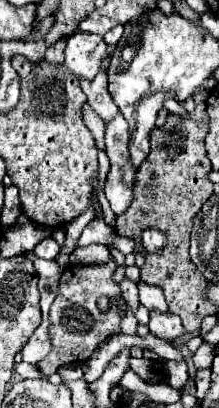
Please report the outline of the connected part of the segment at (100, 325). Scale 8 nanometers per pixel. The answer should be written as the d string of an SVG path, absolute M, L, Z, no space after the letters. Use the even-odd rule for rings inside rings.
M108 260L106 264L98 266L80 266L70 264L64 268L60 276L60 288L58 296L50 308L50 336L52 336L52 352L40 362L40 370L50 376L60 366L72 366L86 362L92 352L102 344L108 342L114 334L120 334L120 306L118 300L122 298L120 286L114 282L114 272L118 264L116 260ZM108 296L110 306L108 310L98 310L98 298Z

